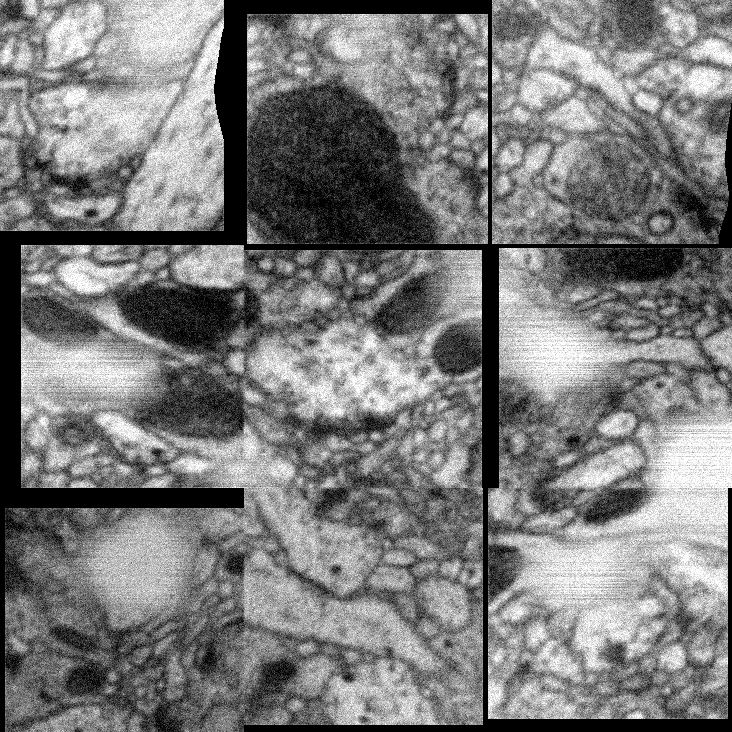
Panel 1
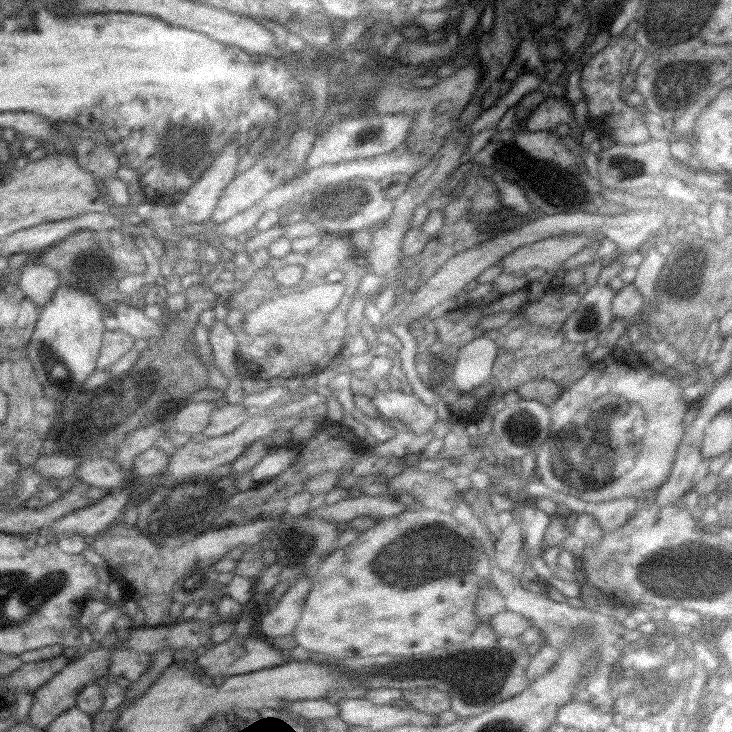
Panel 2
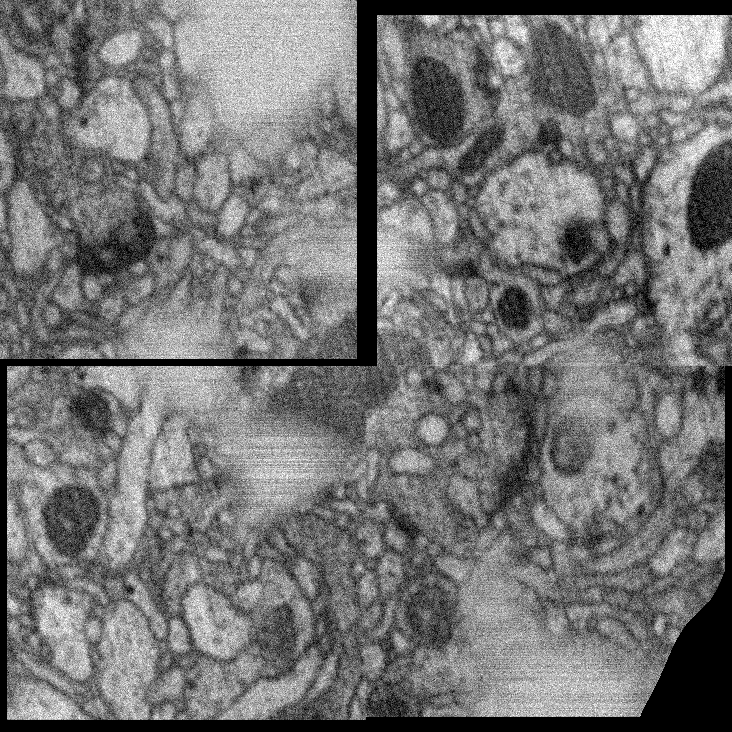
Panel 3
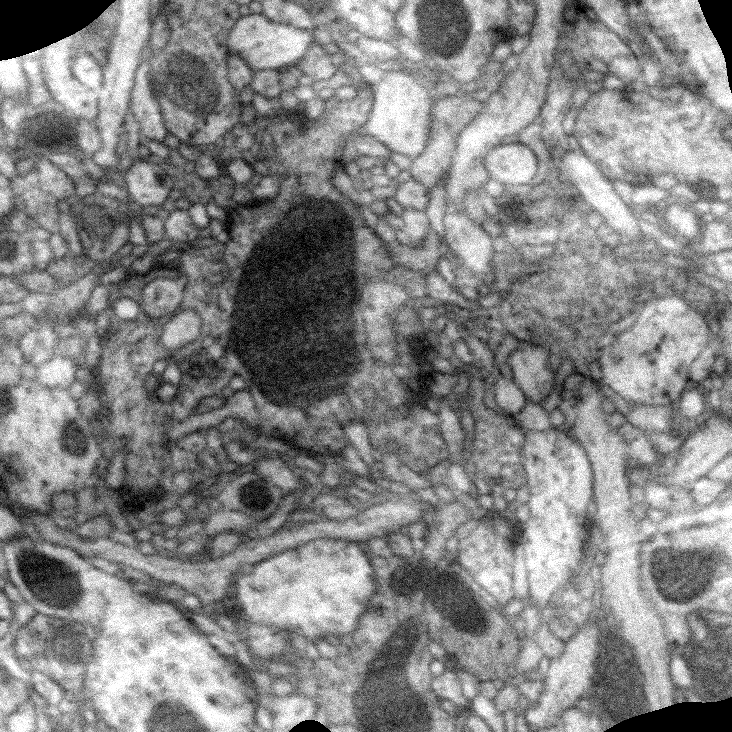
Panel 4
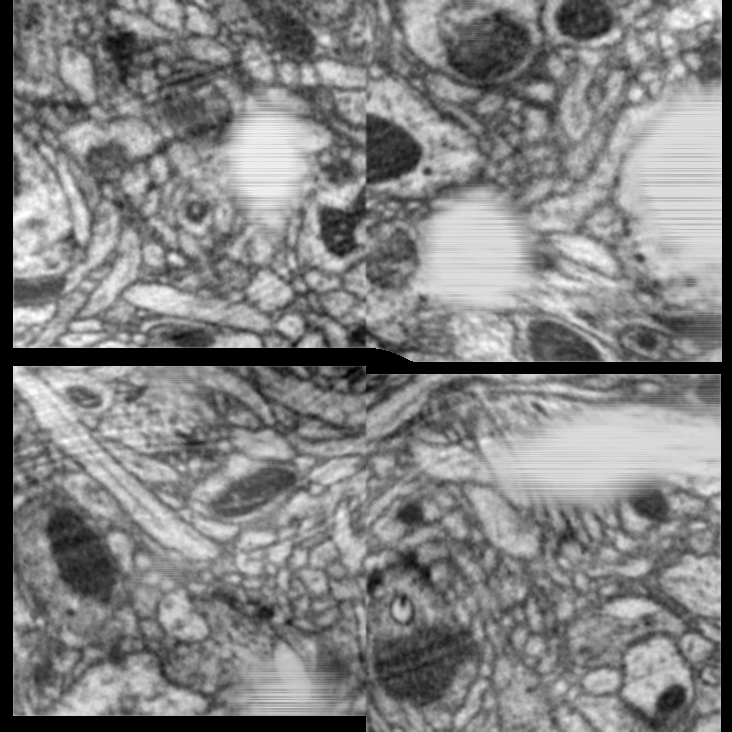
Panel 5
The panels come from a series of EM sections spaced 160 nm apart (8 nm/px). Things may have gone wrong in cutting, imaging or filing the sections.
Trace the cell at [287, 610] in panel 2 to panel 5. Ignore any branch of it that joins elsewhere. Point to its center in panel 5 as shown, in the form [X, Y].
[80, 217]

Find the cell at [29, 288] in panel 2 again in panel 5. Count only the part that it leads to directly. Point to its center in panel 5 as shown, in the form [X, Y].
[696, 649]

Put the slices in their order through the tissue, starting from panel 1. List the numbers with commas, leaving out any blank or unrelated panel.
1, 4, 3, 5, 2

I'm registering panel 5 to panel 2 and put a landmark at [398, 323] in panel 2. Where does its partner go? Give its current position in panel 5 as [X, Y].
[356, 646]

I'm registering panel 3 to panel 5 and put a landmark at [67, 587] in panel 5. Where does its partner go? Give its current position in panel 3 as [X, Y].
[473, 105]

